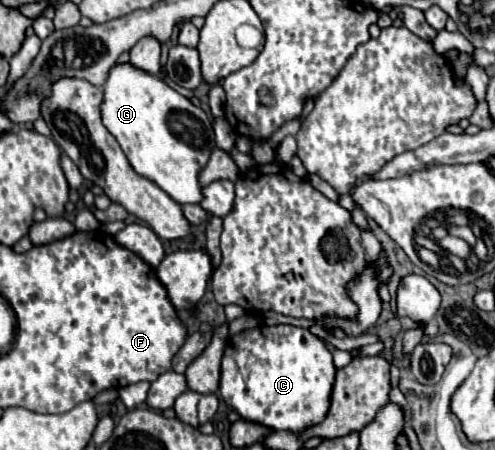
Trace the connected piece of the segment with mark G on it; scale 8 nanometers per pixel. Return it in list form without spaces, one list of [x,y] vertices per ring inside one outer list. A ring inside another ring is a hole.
[[[131,64],[115,66],[109,72],[103,94],[103,124],[117,138],[135,172],[155,182],[177,204],[199,204],[203,200],[199,174],[215,148],[207,114],[169,88],[159,76],[137,70]]]

